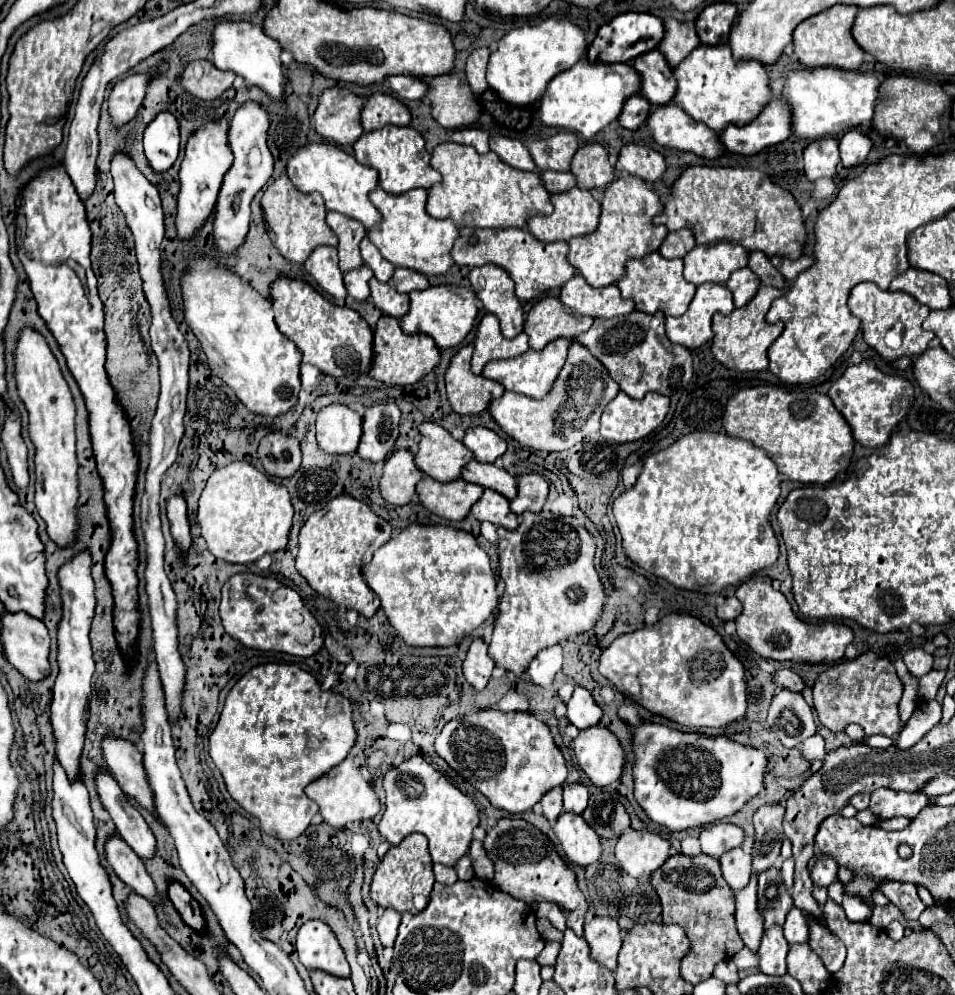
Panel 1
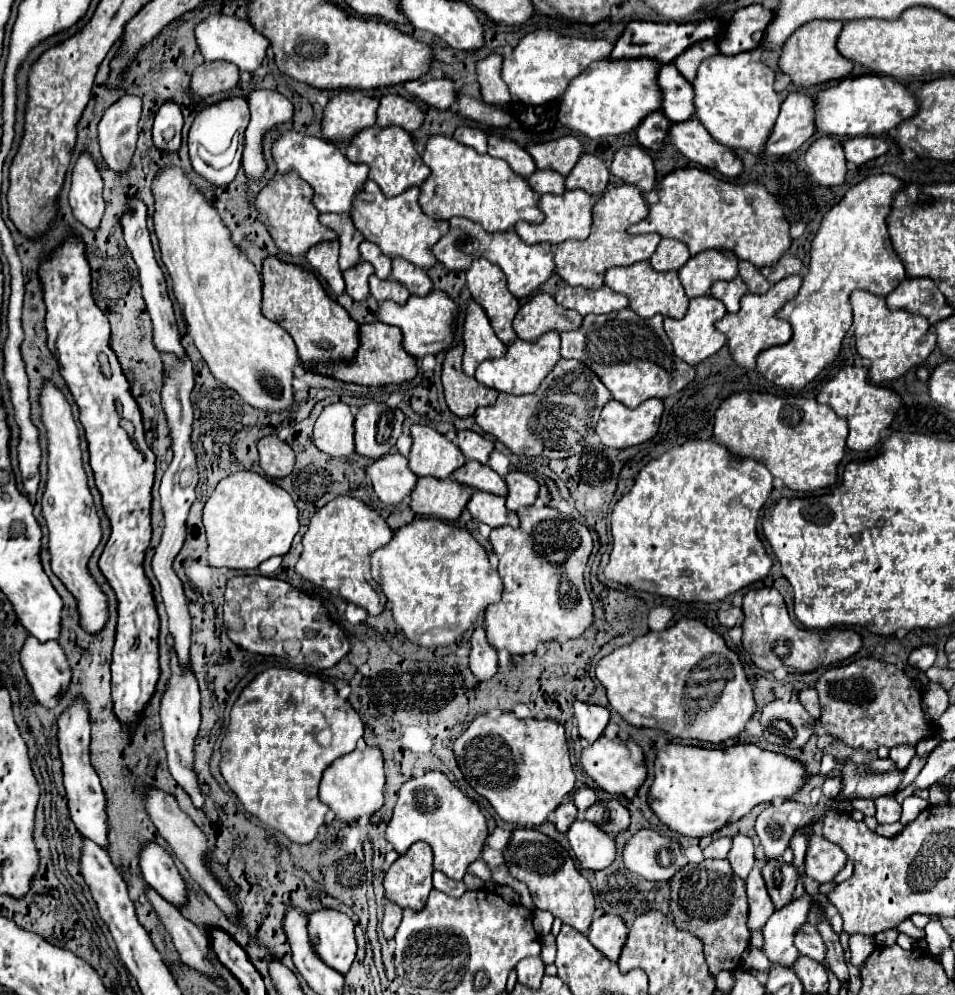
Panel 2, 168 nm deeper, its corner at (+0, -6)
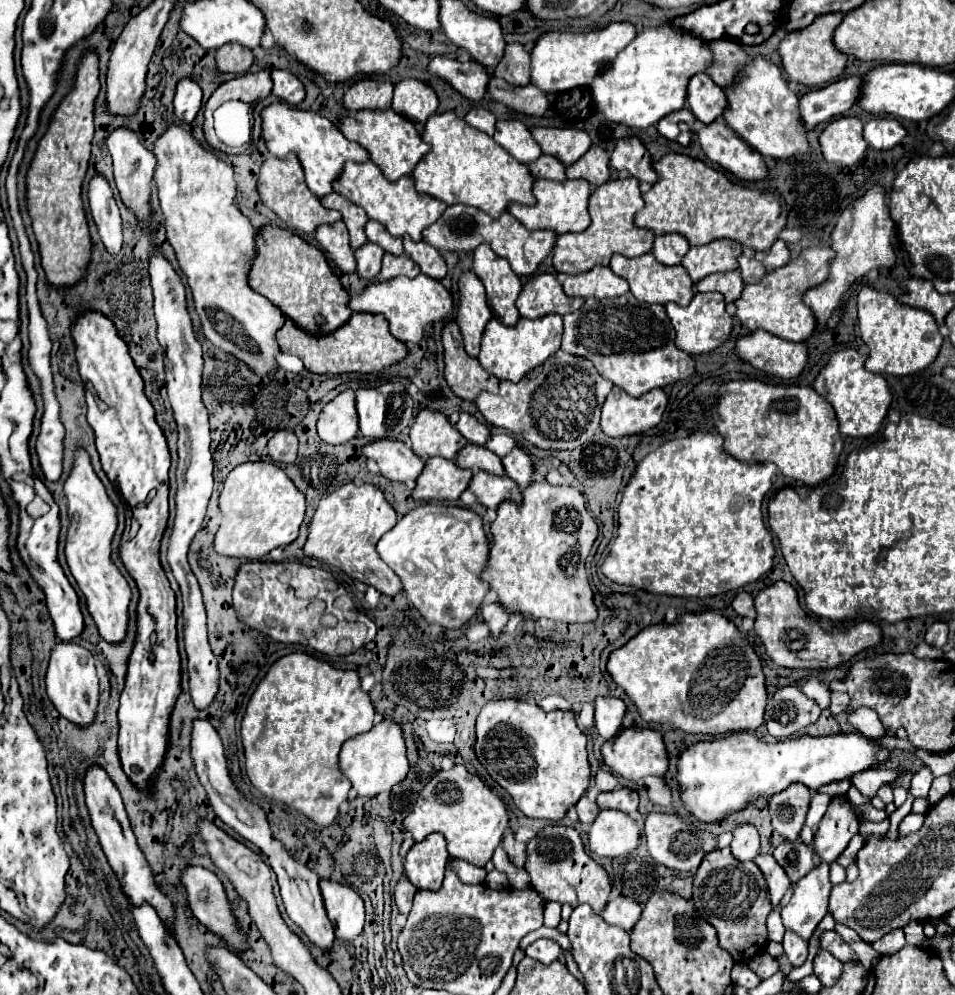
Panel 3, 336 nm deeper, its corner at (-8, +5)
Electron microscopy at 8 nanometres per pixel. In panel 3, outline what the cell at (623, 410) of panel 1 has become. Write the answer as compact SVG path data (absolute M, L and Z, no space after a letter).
M613 387L601 407L601 429L609 437L637 435L659 425L667 407L663 389L653 389L639 399L629 397L623 389Z

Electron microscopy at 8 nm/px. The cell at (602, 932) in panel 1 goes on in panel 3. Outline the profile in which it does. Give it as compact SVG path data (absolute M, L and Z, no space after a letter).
M617 897L617 899L609 901L605 911L601 913L605 923L617 925L627 933L631 933L631 929L637 923L639 915L641 915L641 905L633 899L627 899L627 897Z

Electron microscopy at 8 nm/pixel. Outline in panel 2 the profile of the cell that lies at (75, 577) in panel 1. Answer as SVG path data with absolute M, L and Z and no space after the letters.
M75 700L59 718L59 734L57 734L61 762L63 762L63 780L65 780L65 790L69 798L69 812L79 834L87 840L93 840L95 844L101 844L101 848L105 848L105 844L109 844L107 804L105 804L105 794L103 794L99 776L89 762L89 730L91 730L91 724L89 724L85 700Z

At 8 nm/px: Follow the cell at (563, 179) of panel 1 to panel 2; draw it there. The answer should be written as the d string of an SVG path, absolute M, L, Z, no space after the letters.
M535 170L527 182L533 188L533 192L537 194L563 194L565 192L565 184L563 184L563 176L559 172L551 172L551 170Z

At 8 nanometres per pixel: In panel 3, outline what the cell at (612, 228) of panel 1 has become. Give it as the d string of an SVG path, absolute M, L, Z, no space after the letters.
M635 177L615 179L597 187L589 199L591 225L581 233L563 233L559 235L553 247L553 265L559 273L577 275L585 273L597 265L609 265L611 255L619 253L625 257L639 257L649 253L655 241L653 231L641 229L633 223L637 211L643 209L643 195L639 191L639 181Z

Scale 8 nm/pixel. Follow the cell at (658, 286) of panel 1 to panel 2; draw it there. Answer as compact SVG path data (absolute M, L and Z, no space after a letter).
M637 262L631 266L621 266L621 268L609 268L605 272L605 284L613 288L615 292L621 292L629 298L629 308L637 312L641 318L651 318L655 314L671 316L671 318L681 318L687 312L689 298L685 296L679 276L675 270L669 272L655 272L649 262Z

